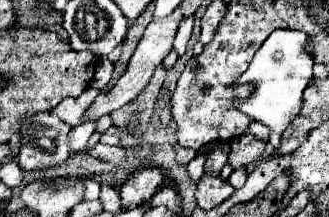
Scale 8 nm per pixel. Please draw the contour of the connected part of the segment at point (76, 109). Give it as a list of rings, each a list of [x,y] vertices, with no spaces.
[[[87,87],[87,89],[81,93],[81,97],[77,97],[77,99],[71,99],[71,97],[63,99],[51,113],[57,115],[63,123],[75,127],[75,125],[81,123],[81,119],[83,119],[83,111],[87,111],[89,103],[93,103],[93,99],[95,99],[97,93],[99,93],[99,89]]]

